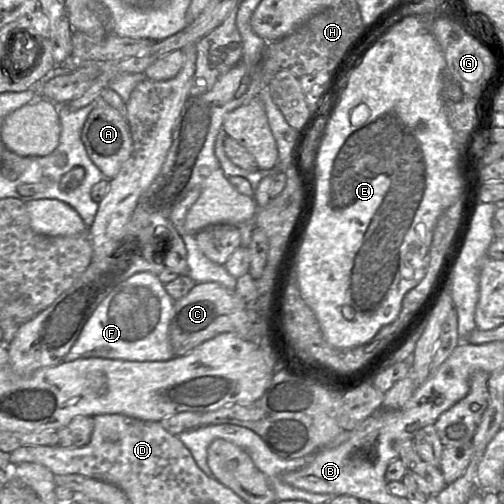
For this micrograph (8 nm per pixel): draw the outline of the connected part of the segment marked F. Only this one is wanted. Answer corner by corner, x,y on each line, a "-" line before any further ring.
138,272
118,284
97,306
63,361
108,358
131,361
166,361
175,357
169,328
174,300
158,276

